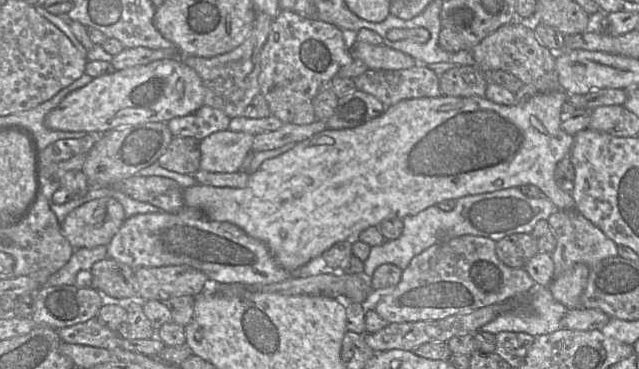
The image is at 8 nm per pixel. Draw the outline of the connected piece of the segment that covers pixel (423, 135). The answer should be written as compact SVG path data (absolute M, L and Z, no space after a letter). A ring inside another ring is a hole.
M562 89L552 92L538 92L529 101L517 103L512 106L500 105L488 100L485 96L453 97L441 95L438 97L421 97L404 99L386 107L378 117L350 129L325 129L310 138L293 145L291 149L277 157L265 160L259 168L248 175L248 180L241 188L220 188L195 184L183 190L184 205L187 208L197 209L209 220L229 222L244 230L249 236L264 242L276 262L285 270L295 276L298 268L314 259L321 260L320 256L337 242L353 240L357 234L370 227L378 226L383 220L416 215L422 210L438 204L444 200L457 200L463 196L494 192L510 187L521 187L526 184L537 186L544 197L548 198L559 210L575 209L575 201L569 192L563 191L555 182L555 169L565 156L570 155L574 136L566 133L561 128L563 119L562 105L569 95ZM321 136L330 136L334 143L331 145L319 144Z

